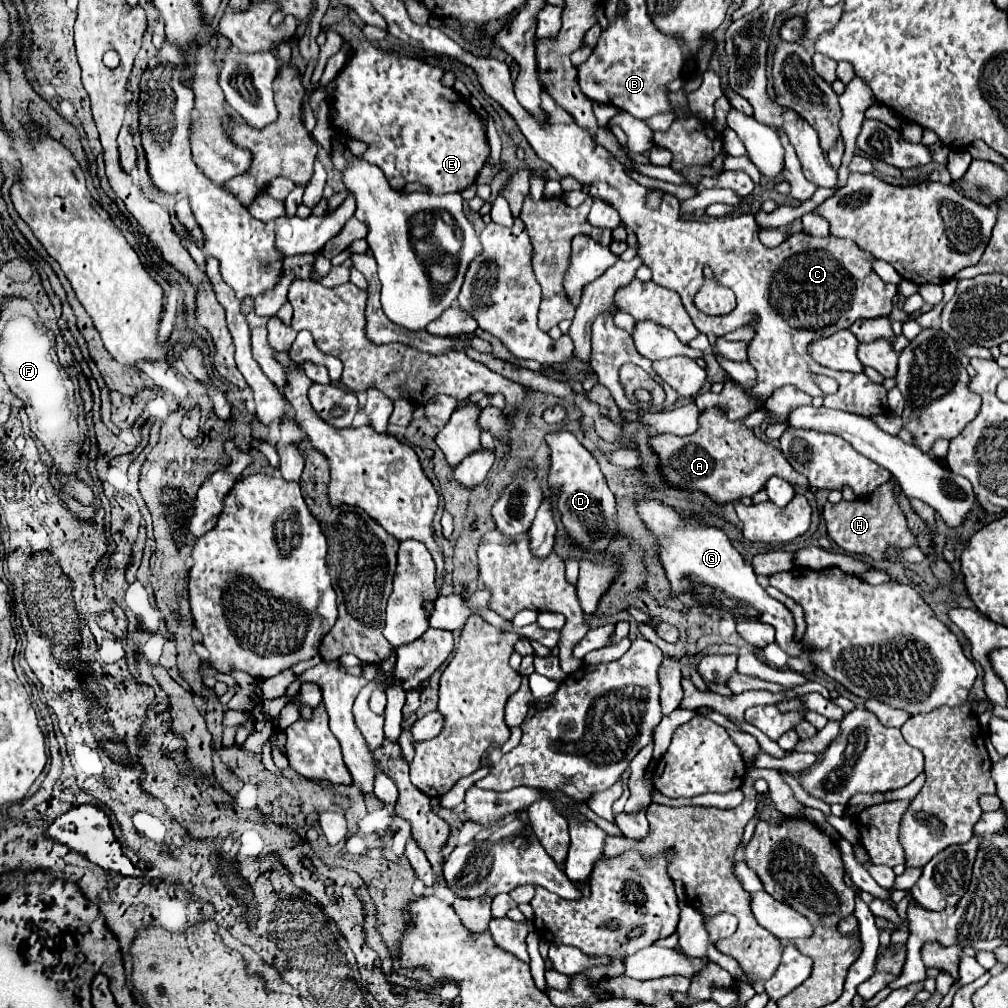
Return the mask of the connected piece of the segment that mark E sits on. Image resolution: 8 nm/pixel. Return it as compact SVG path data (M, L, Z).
M362 39L352 51L348 65L336 79L338 89L334 95L332 123L346 127L352 139L362 139L368 143L368 151L362 157L384 171L392 189L402 189L406 183L418 181L426 185L430 193L464 191L476 181L478 171L490 153L478 115L470 111L462 95L444 87L440 77L442 69L438 67L376 49L368 39Z

